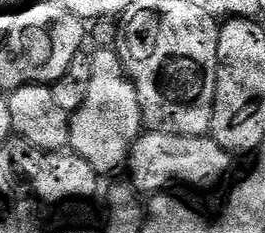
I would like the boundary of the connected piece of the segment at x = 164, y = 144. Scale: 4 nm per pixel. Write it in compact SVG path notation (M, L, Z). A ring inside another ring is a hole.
M142 133L129 156L127 171L133 179L131 185L138 195L152 196L170 189L172 182L181 186L194 186L197 190L213 190L225 178L231 156L212 136L188 138L178 134Z

